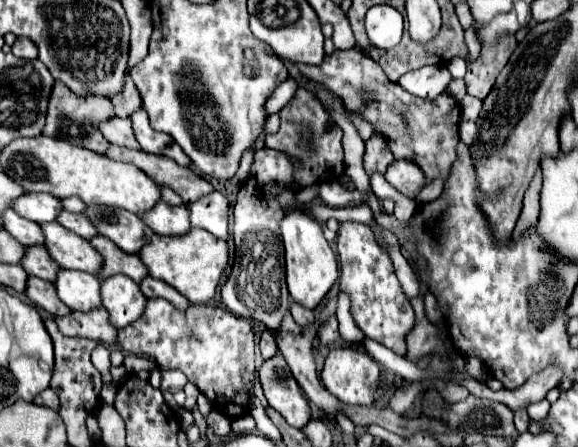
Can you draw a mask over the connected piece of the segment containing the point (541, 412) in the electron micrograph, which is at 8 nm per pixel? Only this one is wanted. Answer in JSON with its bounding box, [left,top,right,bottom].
[527,399,550,421]

